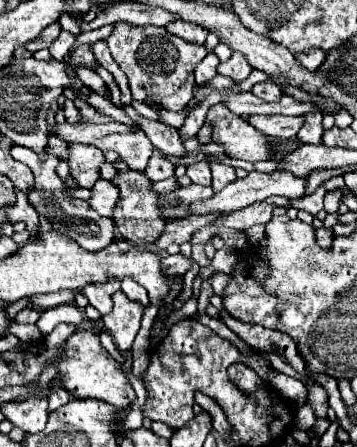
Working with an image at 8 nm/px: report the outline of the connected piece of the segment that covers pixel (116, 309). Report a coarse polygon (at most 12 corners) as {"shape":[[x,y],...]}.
{"shape":[[113,293],[113,311],[103,317],[119,351],[139,331],[143,305]]}

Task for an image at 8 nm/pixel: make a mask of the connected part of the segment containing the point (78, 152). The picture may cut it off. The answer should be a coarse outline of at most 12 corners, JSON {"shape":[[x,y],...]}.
{"shape":[[69,145],[69,175],[93,187],[105,161],[97,147]]}

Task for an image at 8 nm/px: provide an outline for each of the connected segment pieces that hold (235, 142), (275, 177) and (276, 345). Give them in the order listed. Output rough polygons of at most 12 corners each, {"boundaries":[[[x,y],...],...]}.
{"boundaries":[[[223,103],[207,113],[229,157],[267,161],[271,139]],[[289,171],[235,179],[189,215],[233,213],[267,197],[303,199],[307,179]],[[219,311],[219,317],[247,345],[265,353],[283,353],[295,371],[305,361],[295,341],[255,323],[241,323]]]}

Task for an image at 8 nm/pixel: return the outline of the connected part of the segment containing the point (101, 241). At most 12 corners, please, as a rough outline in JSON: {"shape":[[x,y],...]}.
{"shape":[[13,147],[33,171],[31,205],[87,251],[115,239],[111,219],[67,197],[53,155]]}

